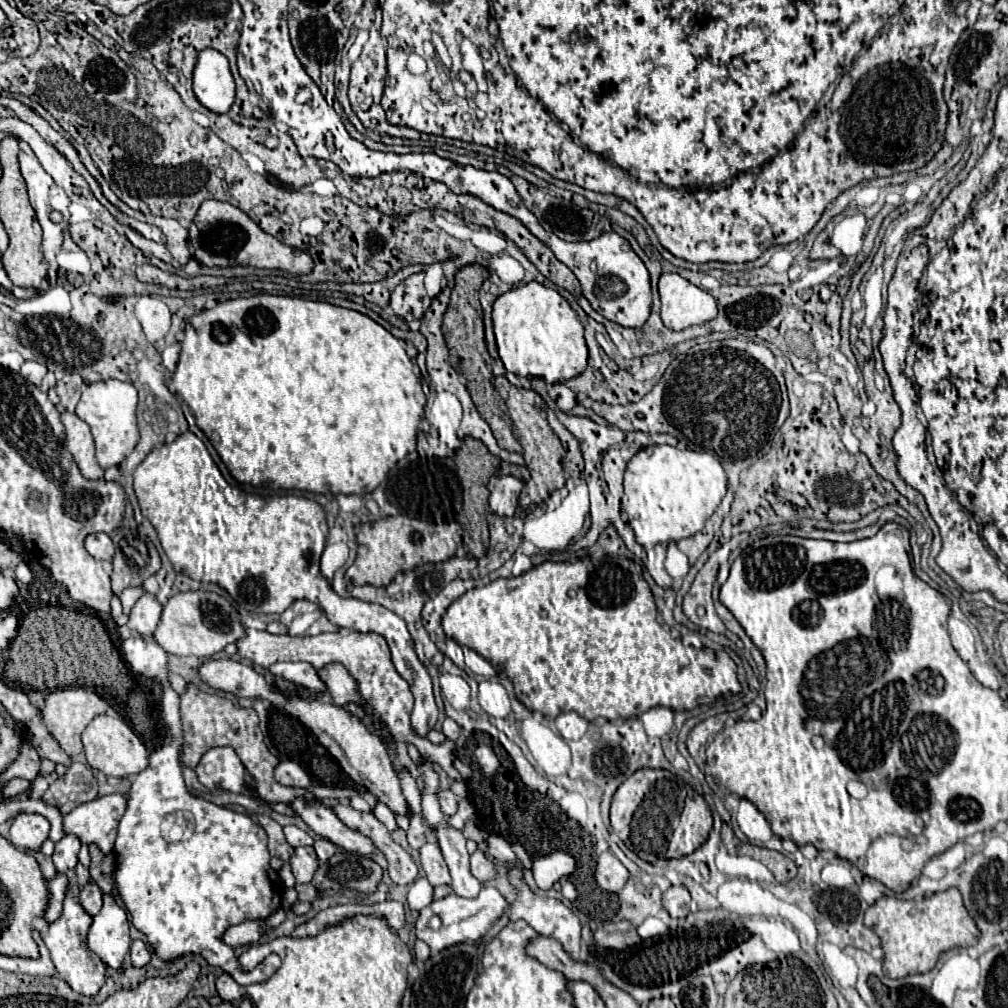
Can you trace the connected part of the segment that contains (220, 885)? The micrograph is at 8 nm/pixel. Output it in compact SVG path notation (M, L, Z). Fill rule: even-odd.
M140 634L130 636L122 642L124 660L130 664L130 669L135 675L156 678L164 688L162 698L162 716L170 730L170 740L156 752L150 754L150 762L146 770L142 770L130 788L128 794L128 808L118 826L118 838L114 846L116 854L116 888L120 898L124 900L132 924L148 938L150 946L158 954L160 960L176 960L186 954L200 954L210 966L220 966L226 974L230 974L238 984L248 986L256 982L268 980L280 964L268 964L270 958L262 962L262 968L254 972L240 974L236 954L230 946L222 942L222 934L226 928L240 924L244 920L266 920L272 912L280 908L284 884L270 868L270 852L268 852L268 836L266 830L254 822L248 814L232 812L224 806L216 806L202 796L194 796L188 792L182 780L182 762L180 762L180 746L182 746L182 728L180 728L180 714L178 714L178 694L166 680L166 652L152 640ZM184 814L184 824L192 824L192 834L180 842L168 842L162 836L162 822L168 816Z

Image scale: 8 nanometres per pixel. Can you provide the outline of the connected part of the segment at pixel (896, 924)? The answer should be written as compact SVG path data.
M958 888L932 894L922 902L882 896L866 910L864 924L882 940L884 972L888 978L904 978L908 974L928 972L934 968L942 952L956 946L974 946L980 938L980 930L964 908Z

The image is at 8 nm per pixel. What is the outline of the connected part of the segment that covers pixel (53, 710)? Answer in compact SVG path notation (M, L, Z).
M72 686L72 688L62 688L52 692L46 698L46 708L42 712L42 722L48 728L48 732L58 740L60 748L68 754L68 756L76 756L82 752L82 740L80 734L84 732L84 728L92 722L94 716L104 714L108 710L108 702L98 696L94 690L82 688L82 686Z

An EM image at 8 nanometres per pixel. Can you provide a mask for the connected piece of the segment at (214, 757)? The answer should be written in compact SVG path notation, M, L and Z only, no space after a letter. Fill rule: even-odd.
M212 748L204 754L196 768L198 780L206 788L222 788L236 794L248 794L244 774L246 768L232 748Z

